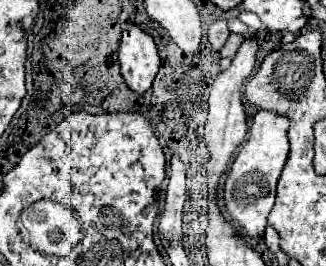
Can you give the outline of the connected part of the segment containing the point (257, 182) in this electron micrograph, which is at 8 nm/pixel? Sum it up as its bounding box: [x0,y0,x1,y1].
[224,111,290,239]

